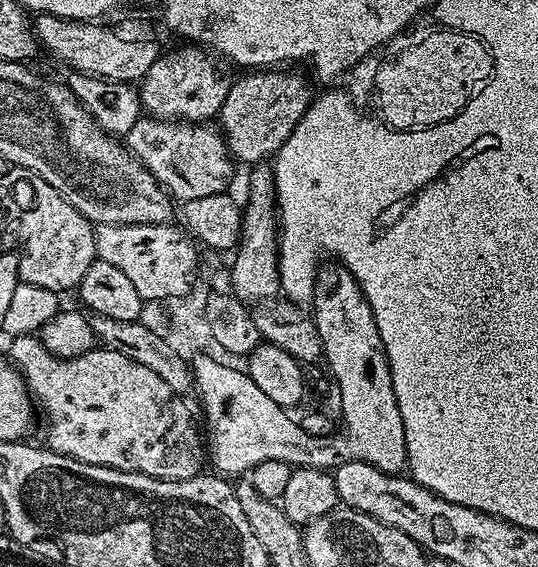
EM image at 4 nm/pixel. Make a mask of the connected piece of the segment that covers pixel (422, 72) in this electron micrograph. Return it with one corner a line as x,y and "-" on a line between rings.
436,28
433,34
406,47
397,58
392,58
377,68
376,100
383,116
381,119
400,132
442,124
447,118
454,118
472,99
472,95
482,90
491,78
492,54
480,39
473,34
463,34
460,30

